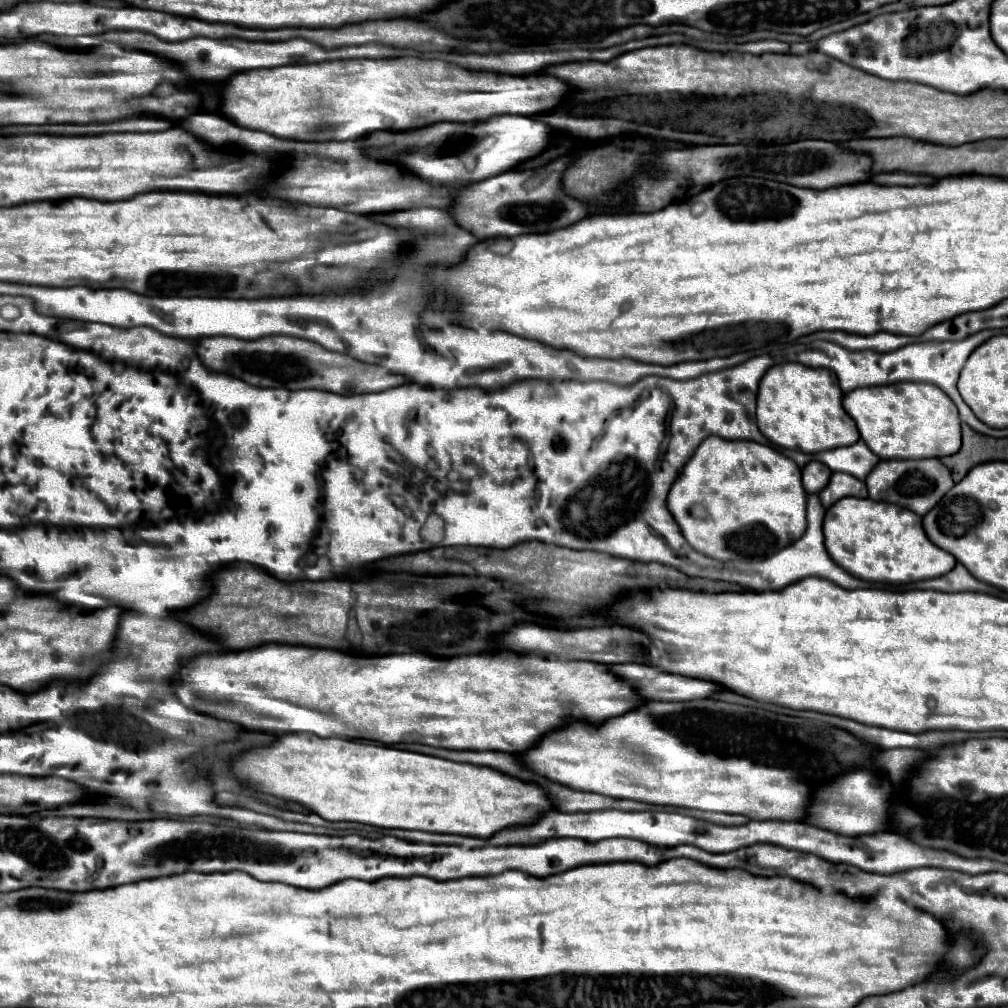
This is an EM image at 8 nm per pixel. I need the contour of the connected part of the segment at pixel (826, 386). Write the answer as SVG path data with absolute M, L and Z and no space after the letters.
M798 362L776 364L760 380L756 408L758 428L772 444L808 454L836 446L850 446L860 434L852 418L844 412L842 399L838 378L830 370L808 368Z

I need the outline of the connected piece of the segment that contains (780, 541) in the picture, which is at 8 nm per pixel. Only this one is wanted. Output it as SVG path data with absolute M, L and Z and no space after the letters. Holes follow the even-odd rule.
M708 436L674 480L668 492L668 510L688 544L720 562L764 560L796 542L806 530L806 494L800 482L800 468L772 446L756 444L752 440L724 440ZM694 504L702 504L708 516L702 520L692 518L690 508Z

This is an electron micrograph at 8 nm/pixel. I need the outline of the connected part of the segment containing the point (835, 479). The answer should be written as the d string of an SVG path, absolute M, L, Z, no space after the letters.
M832 474L828 486L824 490L820 490L820 500L824 508L830 508L834 502L838 502L844 496L858 496L858 498L866 498L868 490L864 486L864 482L860 482L858 478L852 478L850 474Z

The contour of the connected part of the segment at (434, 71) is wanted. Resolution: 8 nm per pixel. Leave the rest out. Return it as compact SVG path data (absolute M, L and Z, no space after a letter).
M416 56L380 60L336 60L322 64L290 64L284 68L236 74L222 90L220 112L238 126L268 132L278 138L294 140L352 140L378 130L412 130L436 122L482 122L492 116L518 114L540 116L560 106L572 94L568 82L540 76L512 76L484 70L468 70L444 60L424 60Z

